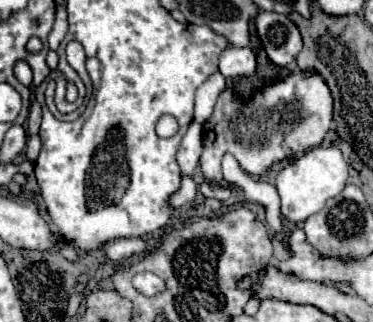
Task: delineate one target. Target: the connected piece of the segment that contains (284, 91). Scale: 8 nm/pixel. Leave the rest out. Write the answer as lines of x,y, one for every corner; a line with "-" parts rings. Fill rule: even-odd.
306,70
292,72
284,80
276,80
268,86
262,86
248,100
242,100
234,90
224,88
216,100
212,116
204,122
204,150
200,156
202,174
208,182
214,182
214,184
222,182
220,162
222,162
224,154
232,154
246,174
262,176
272,164
292,160
292,158
304,154
306,150
320,146
334,122
332,112
334,112
334,108
332,108
332,100
330,100
330,88
326,88
326,80
322,80
322,76
318,76
318,72
306,72

